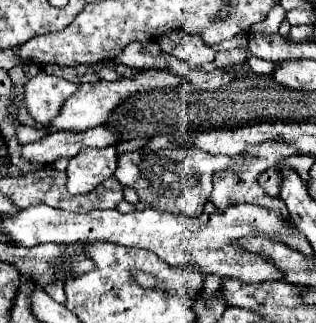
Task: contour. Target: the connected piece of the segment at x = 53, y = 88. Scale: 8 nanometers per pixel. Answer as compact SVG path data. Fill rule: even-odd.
M38 73L24 85L22 103L26 105L28 113L34 117L36 123L46 125L46 121L50 121L50 117L54 117L54 113L58 113L58 109L62 107L62 101L66 97L70 97L76 89L78 89L78 85L74 85L62 77Z

